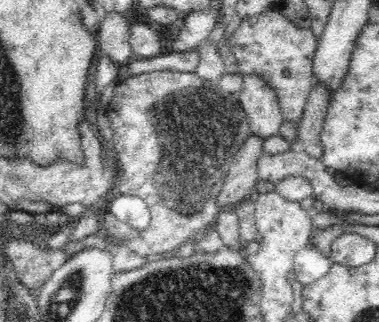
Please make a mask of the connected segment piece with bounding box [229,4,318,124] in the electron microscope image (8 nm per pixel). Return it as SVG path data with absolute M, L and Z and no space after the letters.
M274 4L256 16L241 20L237 29L230 35L229 41L239 72L262 77L278 95L284 122L298 124L308 95L312 91L312 60L318 44L316 37L309 31L300 31Z

